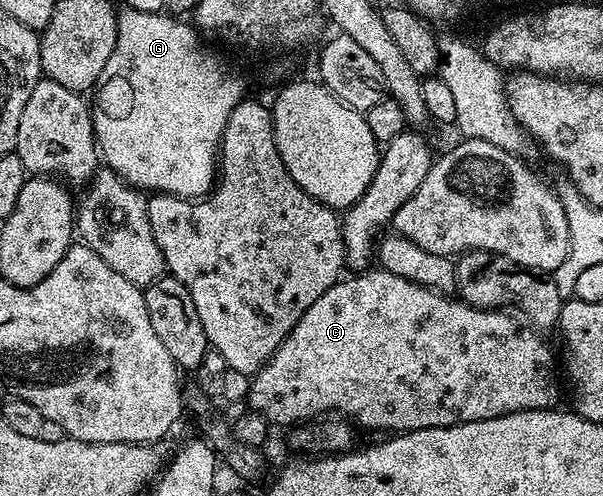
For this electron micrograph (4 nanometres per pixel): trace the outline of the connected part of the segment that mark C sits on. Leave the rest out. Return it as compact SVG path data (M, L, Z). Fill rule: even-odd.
M371 267L357 275L350 275L340 279L292 327L292 331L280 343L278 350L267 359L266 364L253 374L248 381L248 393L250 389L249 408L253 412L264 415L271 426L286 425L293 427L299 423L305 423L323 415L341 415L349 419L359 430L362 429L387 429L387 434L397 435L411 433L417 429L435 429L436 427L452 427L460 423L472 423L484 419L496 419L500 415L508 415L525 409L553 409L558 402L558 373L554 370L554 353L541 341L539 334L533 328L525 324L518 325L517 316L509 317L509 312L495 311L493 309L477 309L467 305L461 299L453 296L437 293L423 285L412 283L408 279L400 279L400 275L392 275L387 269Z

